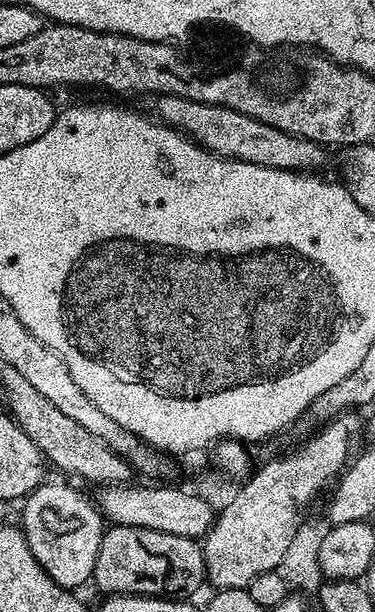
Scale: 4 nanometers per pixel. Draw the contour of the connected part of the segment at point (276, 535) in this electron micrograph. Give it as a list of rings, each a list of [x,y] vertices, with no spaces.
[[[340,414],[326,421],[316,436],[309,437],[292,452],[259,469],[256,467],[240,483],[244,484],[236,490],[235,497],[223,509],[218,509],[214,524],[201,540],[207,567],[205,580],[212,584],[212,589],[246,588],[257,574],[276,571],[293,534],[305,520],[303,511],[310,506],[311,499],[348,467],[351,435],[359,428],[355,416],[358,415]]]

